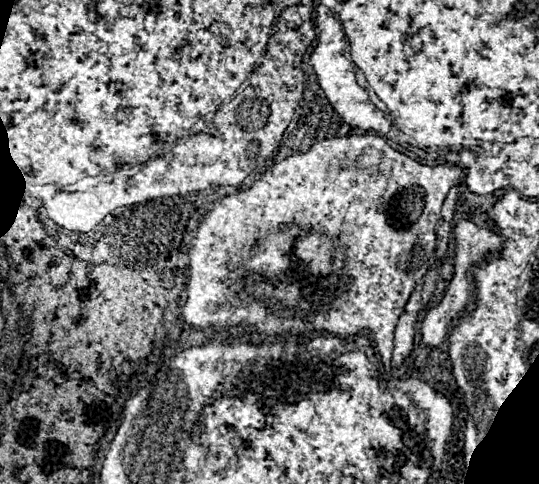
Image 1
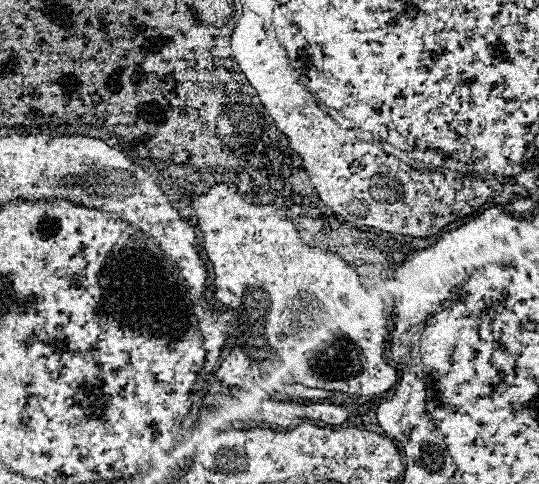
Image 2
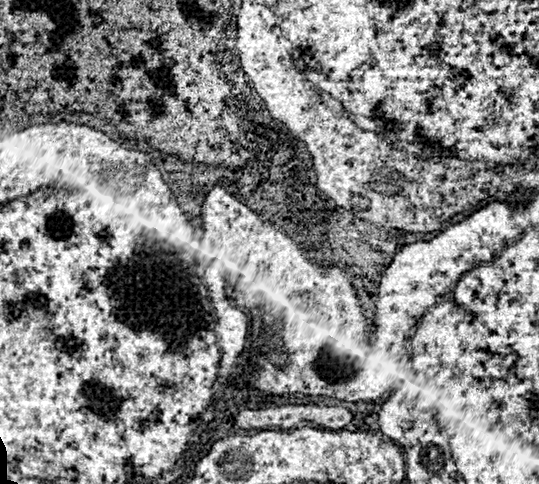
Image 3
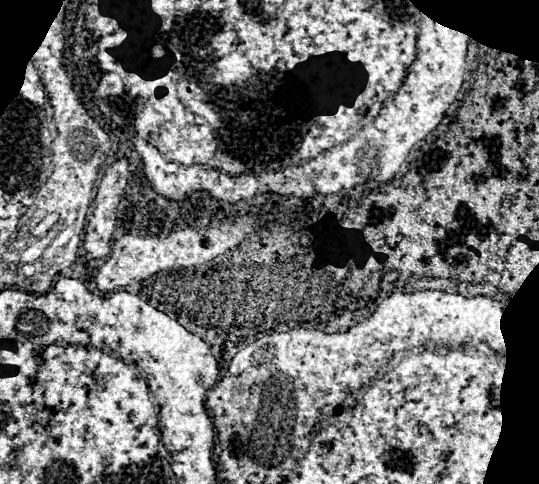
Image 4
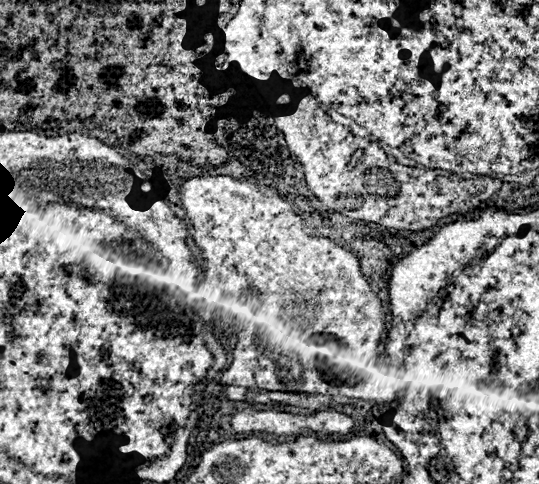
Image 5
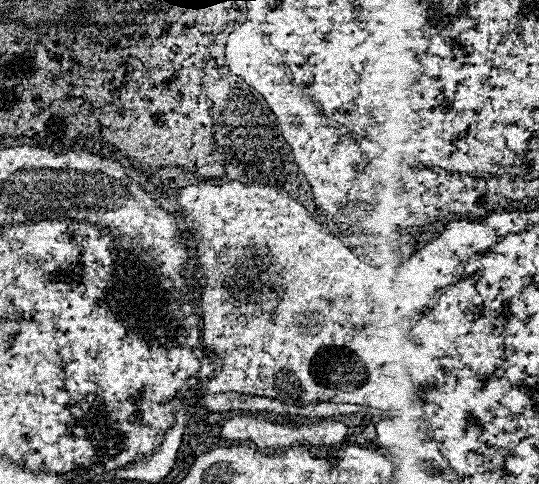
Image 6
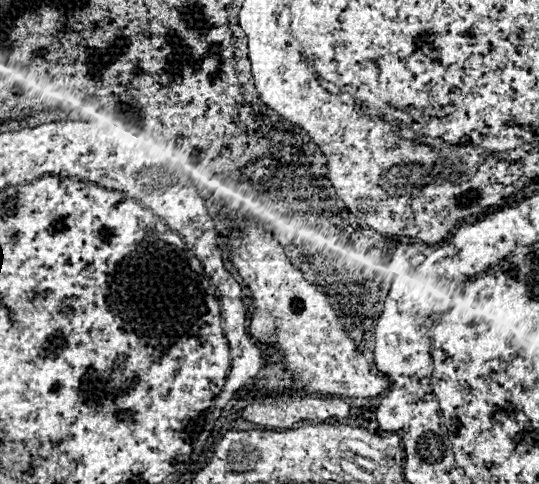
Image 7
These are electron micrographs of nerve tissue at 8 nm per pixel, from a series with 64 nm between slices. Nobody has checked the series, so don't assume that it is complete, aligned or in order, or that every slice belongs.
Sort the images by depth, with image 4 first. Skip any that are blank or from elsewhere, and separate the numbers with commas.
4, 7, 3, 2, 5, 6, 1

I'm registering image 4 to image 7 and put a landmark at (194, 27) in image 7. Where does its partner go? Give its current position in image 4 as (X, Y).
(493, 248)

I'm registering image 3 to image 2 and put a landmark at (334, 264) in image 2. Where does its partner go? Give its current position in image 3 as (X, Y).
(332, 258)

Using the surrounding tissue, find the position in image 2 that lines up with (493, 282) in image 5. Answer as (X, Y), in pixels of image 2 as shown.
(504, 282)

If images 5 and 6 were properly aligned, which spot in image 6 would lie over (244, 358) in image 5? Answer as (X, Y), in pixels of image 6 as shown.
(237, 363)

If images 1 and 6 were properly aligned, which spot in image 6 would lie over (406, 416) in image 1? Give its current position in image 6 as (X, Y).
(141, 430)

